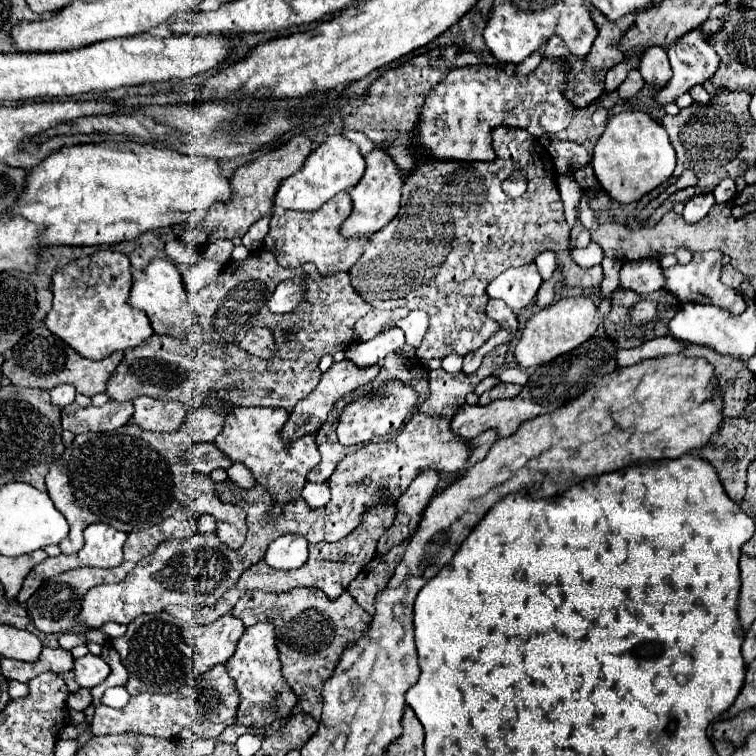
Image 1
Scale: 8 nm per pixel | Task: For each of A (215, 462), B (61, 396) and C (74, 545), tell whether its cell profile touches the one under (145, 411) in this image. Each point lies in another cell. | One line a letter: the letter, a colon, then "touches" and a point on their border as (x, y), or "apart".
A: apart
B: apart
C: touches (161, 431)

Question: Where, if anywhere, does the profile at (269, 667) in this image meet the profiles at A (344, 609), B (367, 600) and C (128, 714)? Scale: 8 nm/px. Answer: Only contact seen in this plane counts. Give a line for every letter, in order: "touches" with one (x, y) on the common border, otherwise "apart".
A: touches (278, 658)
B: apart
C: touches (236, 690)

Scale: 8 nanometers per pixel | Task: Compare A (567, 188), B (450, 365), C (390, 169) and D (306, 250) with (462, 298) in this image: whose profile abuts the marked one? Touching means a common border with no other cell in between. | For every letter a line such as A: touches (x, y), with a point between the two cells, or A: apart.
A: touches (562, 207)
B: touches (452, 353)
C: touches (397, 212)
D: touches (360, 255)

